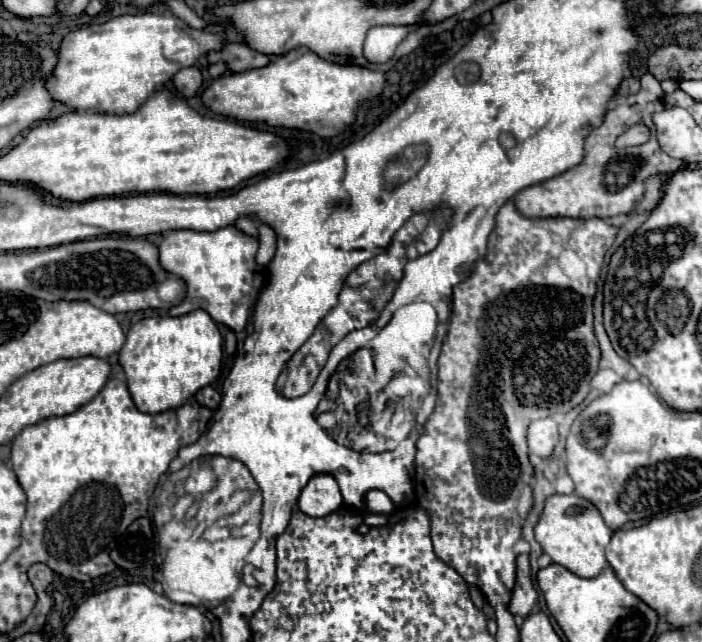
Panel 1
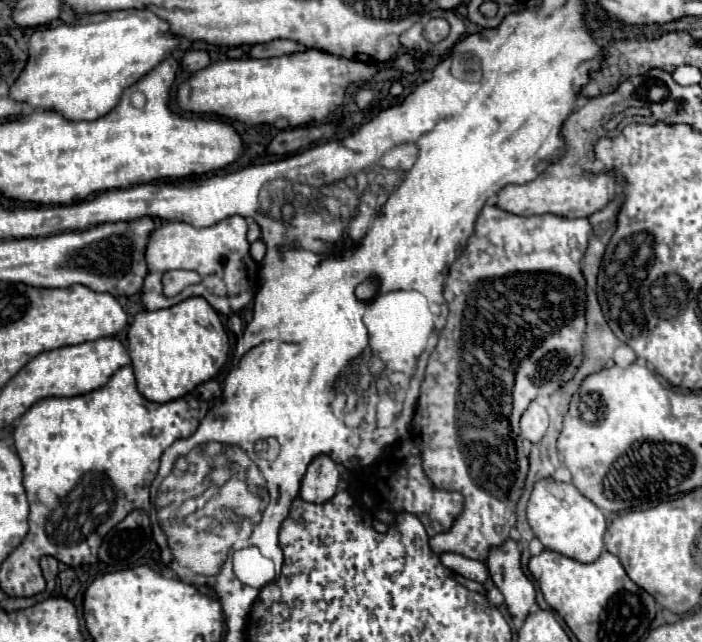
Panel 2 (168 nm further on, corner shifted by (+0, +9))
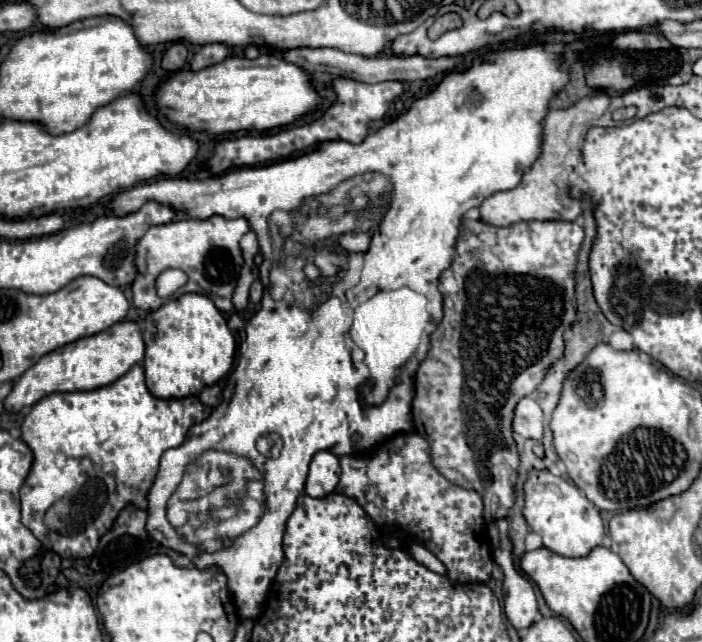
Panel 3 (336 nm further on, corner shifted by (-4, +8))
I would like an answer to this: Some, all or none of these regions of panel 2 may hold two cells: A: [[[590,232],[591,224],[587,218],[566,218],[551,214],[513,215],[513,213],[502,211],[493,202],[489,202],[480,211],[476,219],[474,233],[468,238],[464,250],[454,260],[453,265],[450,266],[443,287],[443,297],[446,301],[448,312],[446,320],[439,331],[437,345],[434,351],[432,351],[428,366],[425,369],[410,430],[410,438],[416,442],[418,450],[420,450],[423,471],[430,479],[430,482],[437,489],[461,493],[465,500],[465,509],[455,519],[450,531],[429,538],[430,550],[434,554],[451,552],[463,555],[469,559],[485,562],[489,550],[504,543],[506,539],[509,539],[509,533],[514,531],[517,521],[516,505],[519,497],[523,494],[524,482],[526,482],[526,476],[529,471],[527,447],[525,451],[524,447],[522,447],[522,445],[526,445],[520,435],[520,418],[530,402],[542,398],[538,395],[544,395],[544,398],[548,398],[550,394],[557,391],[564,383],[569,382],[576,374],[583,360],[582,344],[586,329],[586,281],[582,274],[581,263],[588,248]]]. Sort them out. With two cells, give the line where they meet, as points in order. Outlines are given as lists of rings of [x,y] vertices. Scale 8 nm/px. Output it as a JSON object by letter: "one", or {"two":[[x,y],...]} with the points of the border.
{"A":"one"}

